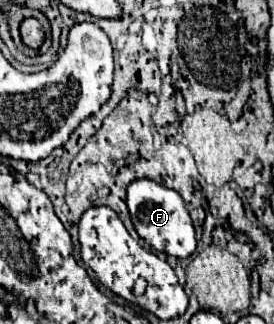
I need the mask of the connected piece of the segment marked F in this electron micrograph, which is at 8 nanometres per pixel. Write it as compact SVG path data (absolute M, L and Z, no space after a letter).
M136 178L126 188L126 204L136 232L156 250L176 258L188 258L196 250L196 232L192 218L184 206L182 196L176 190L170 190L150 178Z

